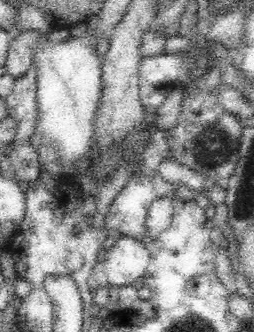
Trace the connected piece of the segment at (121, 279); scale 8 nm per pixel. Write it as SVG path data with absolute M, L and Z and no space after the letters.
M121 235L109 243L106 250L103 266L111 287L132 286L137 279L143 278L150 257L144 242Z

